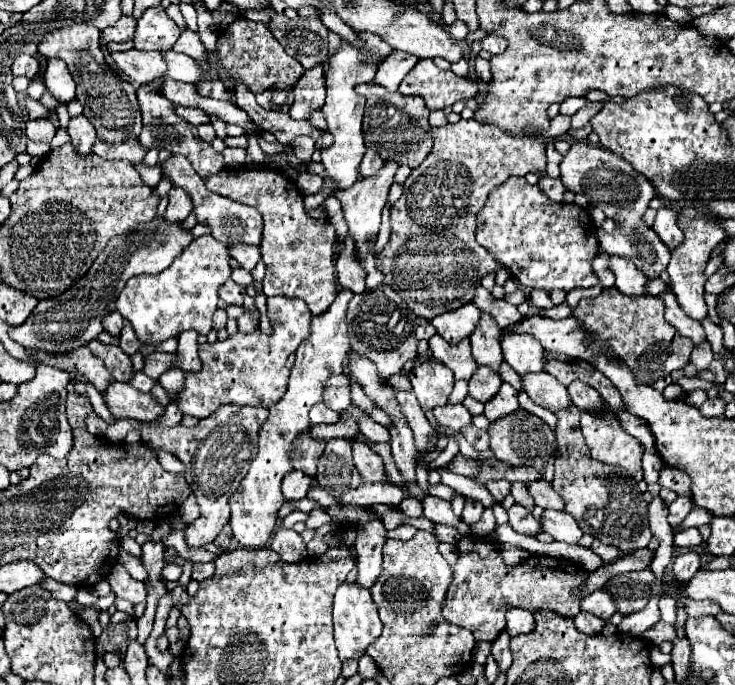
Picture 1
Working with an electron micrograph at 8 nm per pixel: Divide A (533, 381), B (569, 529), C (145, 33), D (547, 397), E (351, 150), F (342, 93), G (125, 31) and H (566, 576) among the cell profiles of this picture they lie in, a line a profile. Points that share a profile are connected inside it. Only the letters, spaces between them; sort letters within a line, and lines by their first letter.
A D
B
C
E F
G
H

